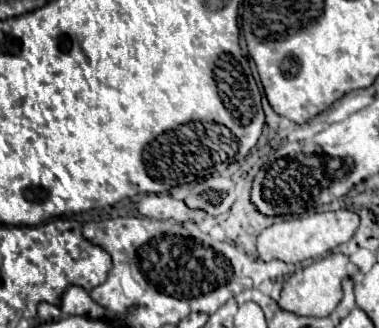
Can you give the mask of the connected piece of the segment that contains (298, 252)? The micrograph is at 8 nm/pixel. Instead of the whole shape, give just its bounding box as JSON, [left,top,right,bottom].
[258,209,360,263]

